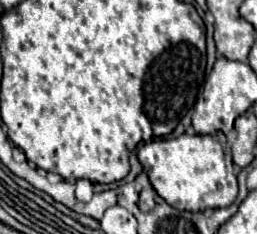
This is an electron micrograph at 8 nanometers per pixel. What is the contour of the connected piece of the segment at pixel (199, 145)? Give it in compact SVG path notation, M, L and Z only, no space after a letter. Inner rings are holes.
M185 132L176 138L156 137L140 145L138 159L156 193L174 209L204 211L228 207L238 195L230 151L212 135Z

